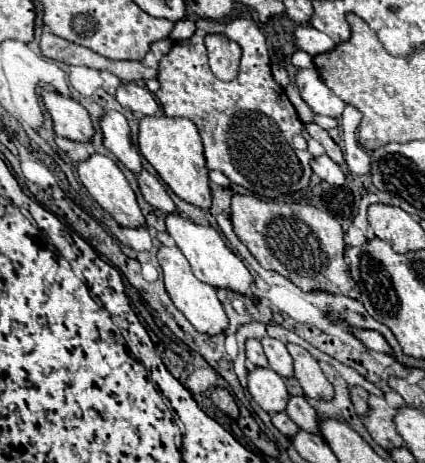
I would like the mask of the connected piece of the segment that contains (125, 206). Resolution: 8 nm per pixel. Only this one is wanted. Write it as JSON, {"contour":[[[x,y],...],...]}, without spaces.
{"contour":[[[93,153],[89,159],[77,163],[77,175],[81,179],[81,183],[87,187],[87,191],[91,193],[91,197],[121,225],[121,227],[143,227],[145,225],[145,217],[137,205],[137,197],[133,193],[133,189],[129,187],[125,175],[119,171],[119,167],[105,155],[101,153]]]}

